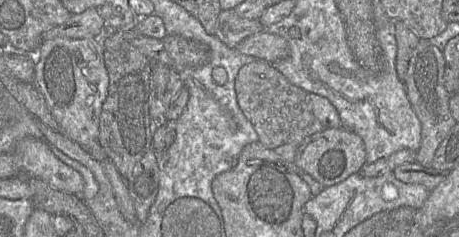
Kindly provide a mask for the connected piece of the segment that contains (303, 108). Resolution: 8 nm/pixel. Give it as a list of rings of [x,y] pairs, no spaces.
[[[256,59],[243,65],[235,81],[235,90],[239,107],[254,126],[259,141],[269,149],[284,144],[299,146],[307,137],[326,129],[312,112],[310,93],[292,84],[267,61]]]

